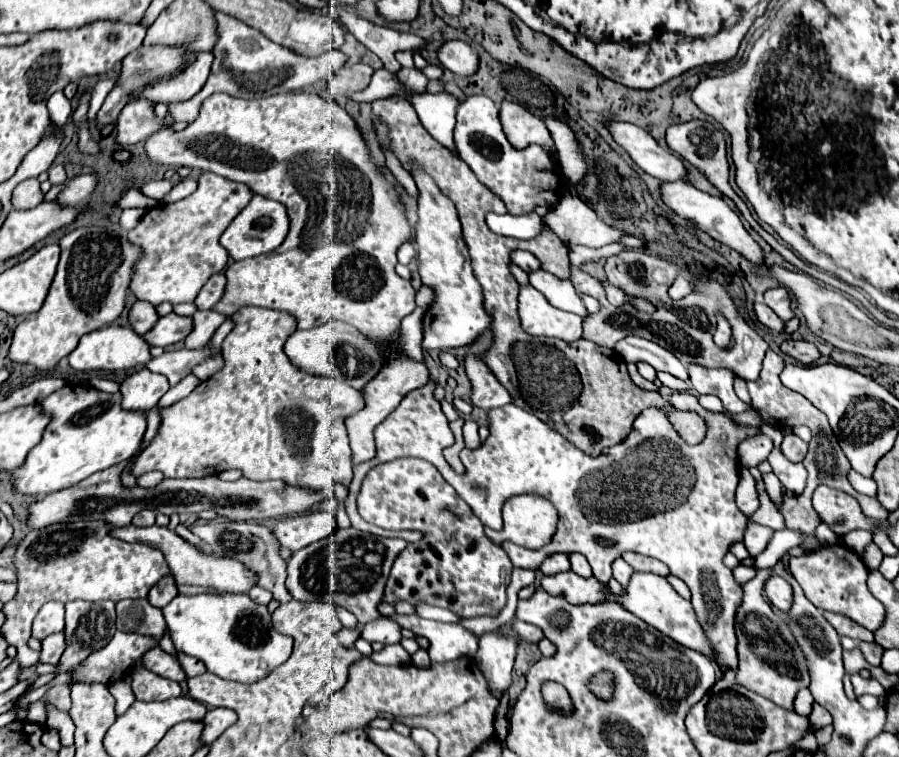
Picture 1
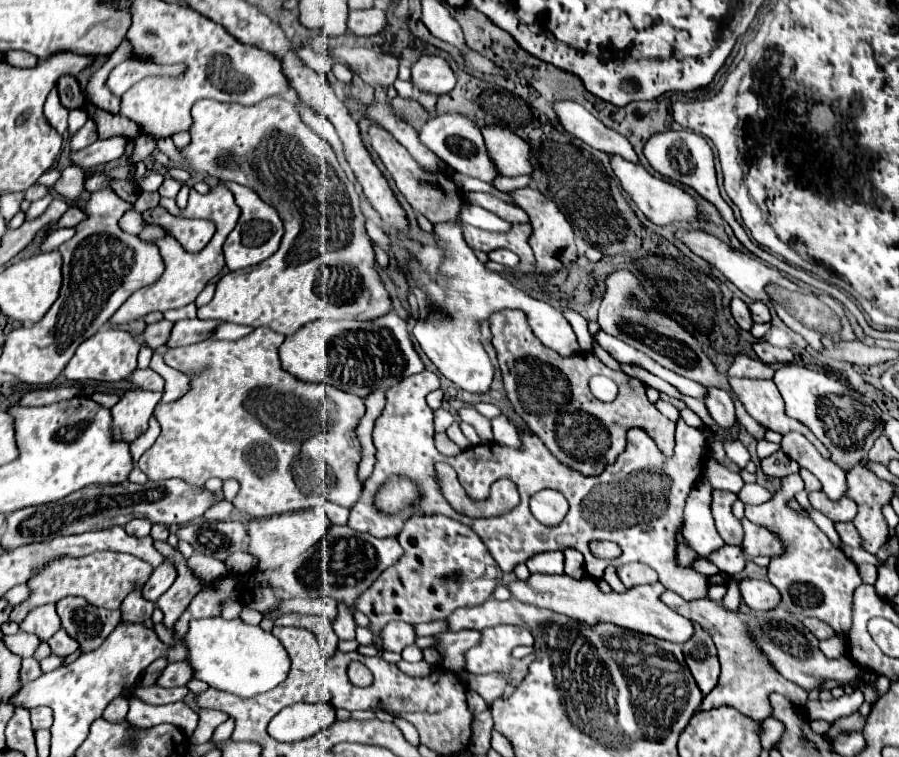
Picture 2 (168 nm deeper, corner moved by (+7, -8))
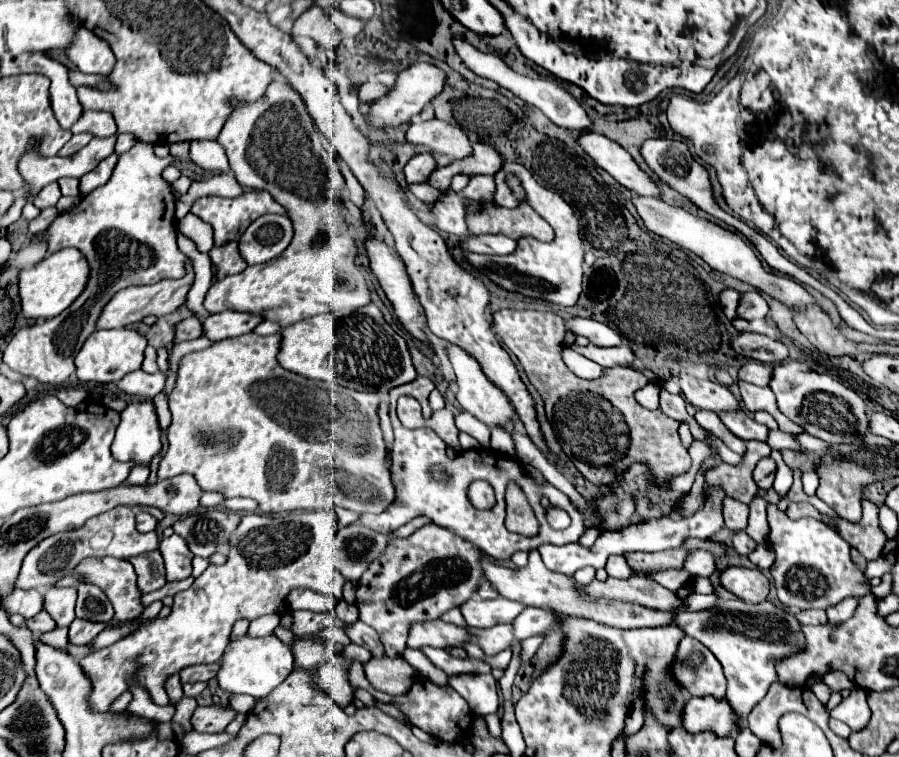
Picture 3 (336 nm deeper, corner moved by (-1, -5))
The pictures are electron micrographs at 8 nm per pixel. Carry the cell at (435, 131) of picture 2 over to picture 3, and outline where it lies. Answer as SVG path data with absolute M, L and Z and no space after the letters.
M413 120L407 130L407 140L413 144L423 144L435 152L441 152L453 160L463 160L473 154L471 140L459 124L449 124L445 120Z

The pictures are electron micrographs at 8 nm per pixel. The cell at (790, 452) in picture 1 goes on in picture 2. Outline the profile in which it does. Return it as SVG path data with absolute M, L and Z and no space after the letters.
M777 451L773 453L771 457L767 459L761 459L761 471L767 475L767 477L785 477L785 475L791 475L791 473L799 473L799 465L795 461L791 461L783 451Z

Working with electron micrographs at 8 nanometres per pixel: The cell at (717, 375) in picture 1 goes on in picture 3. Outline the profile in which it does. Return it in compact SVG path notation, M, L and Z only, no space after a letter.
M731 410L731 412L721 412L719 416L723 420L723 424L741 440L759 440L767 439L769 429L761 424L757 424L751 416L747 416L747 412L743 410Z

